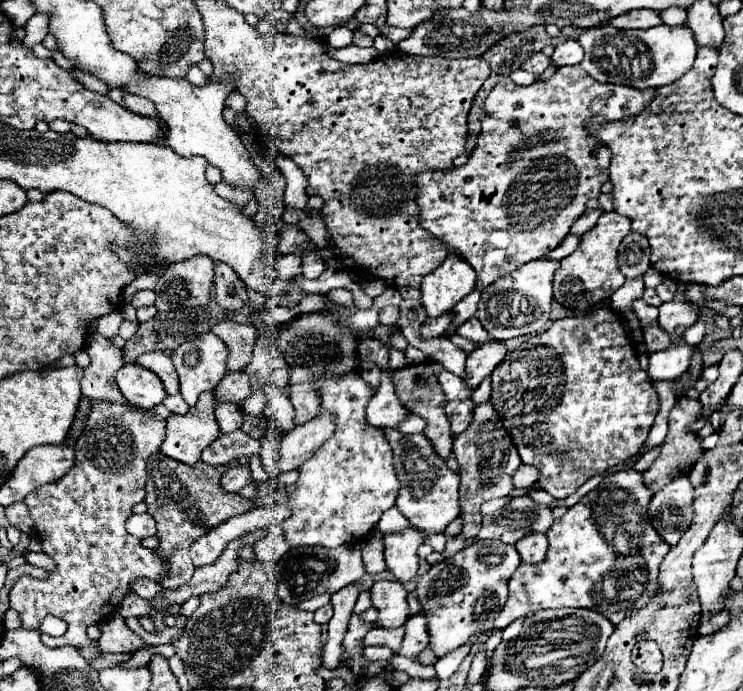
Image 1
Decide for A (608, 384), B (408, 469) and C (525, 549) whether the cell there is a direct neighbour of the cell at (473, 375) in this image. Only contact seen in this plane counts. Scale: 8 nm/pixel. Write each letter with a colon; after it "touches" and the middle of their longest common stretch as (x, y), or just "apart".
A: touches (498, 364)
B: apart
C: apart

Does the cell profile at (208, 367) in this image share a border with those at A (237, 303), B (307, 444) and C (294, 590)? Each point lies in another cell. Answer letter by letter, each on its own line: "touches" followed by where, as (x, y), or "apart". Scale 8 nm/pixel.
A: apart
B: apart
C: apart

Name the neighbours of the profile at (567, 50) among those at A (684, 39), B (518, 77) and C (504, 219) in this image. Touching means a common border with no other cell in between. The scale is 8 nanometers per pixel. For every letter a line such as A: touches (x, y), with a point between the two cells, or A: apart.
A: touches (582, 49)
B: apart
C: touches (569, 65)

